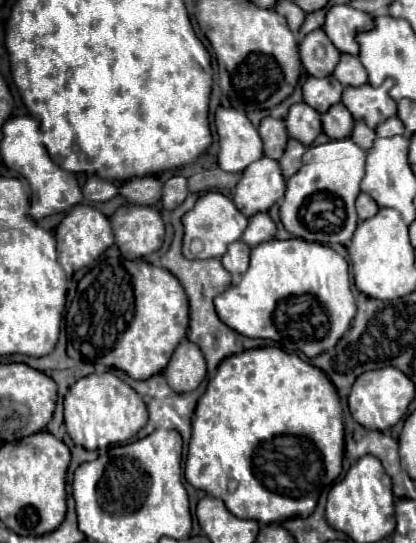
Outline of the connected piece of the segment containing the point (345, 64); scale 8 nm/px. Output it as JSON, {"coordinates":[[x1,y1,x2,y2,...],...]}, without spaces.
{"coordinates":[[341,54,341,60,337,68,333,70,333,76,343,82,343,86,363,86,367,84,367,72,363,70,363,64,357,56]]}

